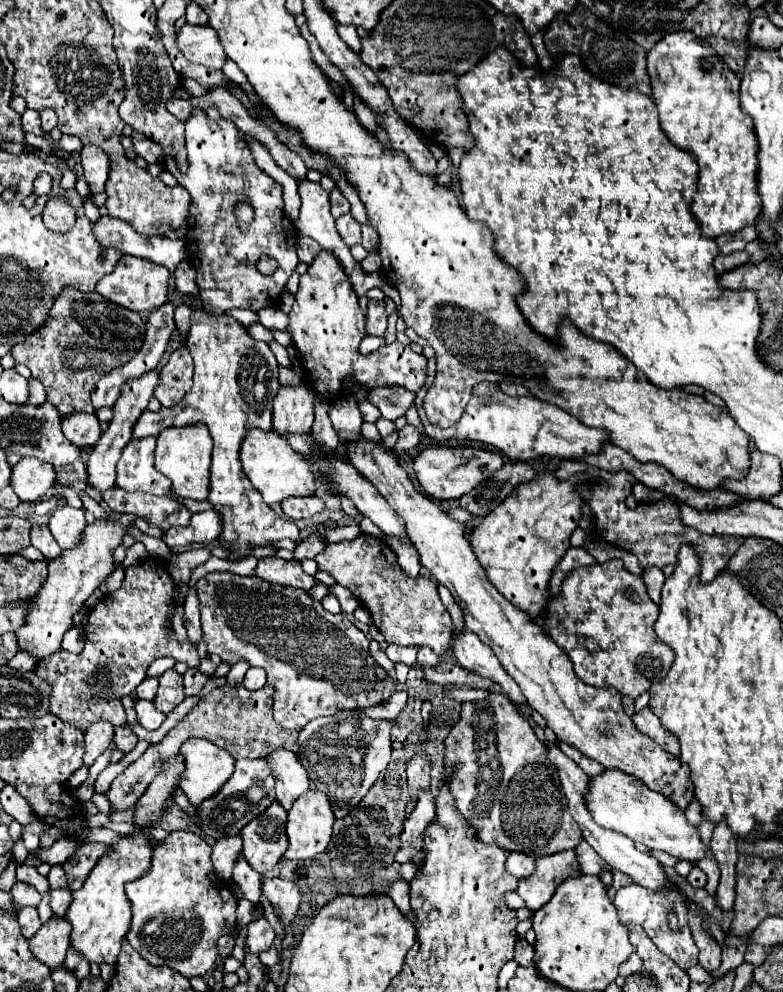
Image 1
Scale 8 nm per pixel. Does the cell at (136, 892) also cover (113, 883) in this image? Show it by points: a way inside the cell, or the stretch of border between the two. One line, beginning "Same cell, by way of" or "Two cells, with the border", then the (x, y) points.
Two cells, with the border (126, 939), (131, 925), (132, 910), (129, 899), (125, 894), (124, 885), (127, 882), (140, 879), (145, 872), (148, 872), (154, 848)

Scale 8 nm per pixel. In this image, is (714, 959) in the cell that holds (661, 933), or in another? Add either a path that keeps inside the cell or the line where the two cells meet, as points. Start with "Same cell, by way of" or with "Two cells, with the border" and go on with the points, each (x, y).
Two cells, with the border (689, 909), (688, 923), (691, 927), (691, 932), (695, 944), (698, 948), (698, 963)

